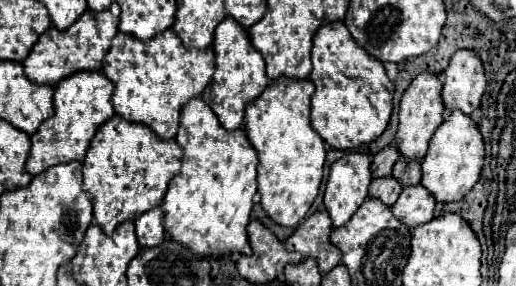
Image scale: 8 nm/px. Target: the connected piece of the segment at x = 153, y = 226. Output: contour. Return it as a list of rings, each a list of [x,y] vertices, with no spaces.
[[[157,206],[157,208],[141,214],[135,220],[135,234],[137,234],[137,242],[141,248],[159,246],[159,242],[163,242],[163,238],[165,238],[163,210]]]

